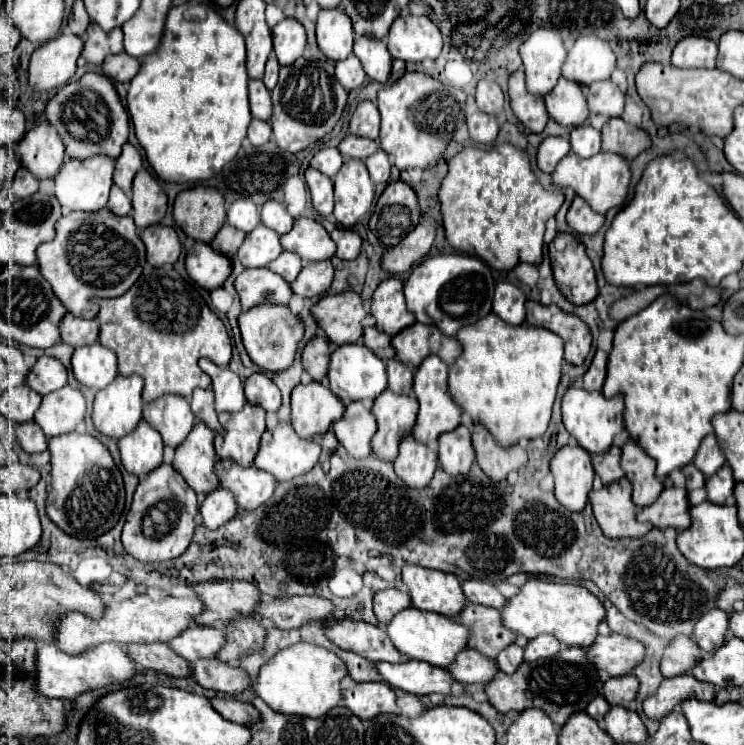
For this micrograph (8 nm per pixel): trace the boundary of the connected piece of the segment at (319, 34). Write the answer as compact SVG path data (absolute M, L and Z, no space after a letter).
M342 7L320 11L316 23L316 39L320 51L332 61L346 59L352 53L352 21Z

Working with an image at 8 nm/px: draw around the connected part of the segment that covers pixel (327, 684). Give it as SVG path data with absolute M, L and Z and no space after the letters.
M296 643L280 649L268 663L260 667L260 673L254 681L254 691L278 713L320 717L336 707L336 703L342 699L340 681L346 673L346 665L336 653L312 643Z

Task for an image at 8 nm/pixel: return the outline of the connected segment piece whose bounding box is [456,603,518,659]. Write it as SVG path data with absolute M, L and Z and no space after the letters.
M468 603L456 617L456 623L468 627L468 647L478 649L490 659L496 659L498 653L518 637L500 625L500 613L496 609L476 603Z

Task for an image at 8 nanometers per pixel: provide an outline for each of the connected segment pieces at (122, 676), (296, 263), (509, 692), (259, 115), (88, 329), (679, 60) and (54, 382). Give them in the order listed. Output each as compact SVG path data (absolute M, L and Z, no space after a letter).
M42 643L36 651L38 653L36 653L36 685L34 685L34 689L38 693L44 693L46 697L74 699L76 695L80 695L84 691L106 687L106 685L118 683L118 681L126 681L136 673L134 663L128 659L126 651L118 643L102 643L80 655L68 655L48 643Z
M282 251L278 259L274 259L268 267L270 271L278 273L280 277L284 277L286 283L294 283L294 279L298 277L300 269L302 269L302 259L296 257L296 253L288 253L288 251Z
M568 647L560 651L556 657L522 663L512 675L498 671L496 677L484 685L484 691L488 695L488 703L498 713L510 713L510 711L520 713L522 709L536 707L542 709L556 727L560 727L564 725L566 717L584 711L584 705L588 705L592 697L602 693L602 681L600 681L600 673L592 669L592 665L588 665L584 657L584 649Z
M252 79L248 85L250 91L250 111L254 119L268 121L272 117L272 101L270 101L270 91L264 87L260 79Z
M66 313L64 319L60 321L62 341L72 347L94 343L98 339L98 333L100 333L100 325L96 319L82 319L72 313Z
M686 37L674 47L672 65L682 67L682 69L684 67L714 69L716 67L716 55L718 55L718 45L712 39Z
M40 357L28 373L28 387L40 395L48 395L68 383L66 367L54 357Z

